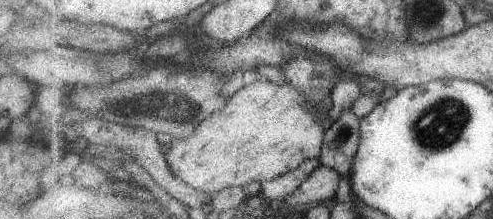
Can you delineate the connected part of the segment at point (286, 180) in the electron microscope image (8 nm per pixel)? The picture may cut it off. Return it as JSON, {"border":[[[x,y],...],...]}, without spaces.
{"border":[[[315,157],[306,160],[298,169],[277,177],[275,180],[266,180],[261,185],[260,195],[269,200],[286,200],[295,194],[303,183],[320,167],[324,165],[321,158]]]}

